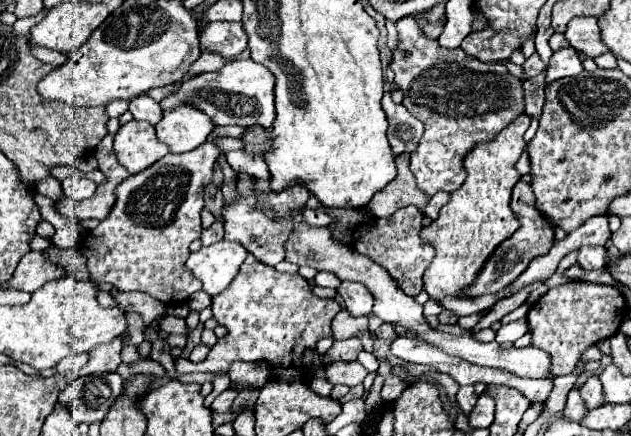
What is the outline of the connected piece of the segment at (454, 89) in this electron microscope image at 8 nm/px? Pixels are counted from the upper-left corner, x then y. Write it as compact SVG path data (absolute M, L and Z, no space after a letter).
M401 17L393 23L399 35L399 43L393 49L391 69L395 73L395 85L405 93L403 105L411 115L415 115L423 125L425 133L419 141L417 149L411 153L411 171L417 179L417 187L425 195L433 195L437 191L455 191L465 181L463 159L479 141L493 139L503 127L507 127L517 115L523 113L523 85L517 77L513 77L503 63L483 63L475 61L475 57L467 57L461 47L445 49L437 41L427 39L411 17Z

